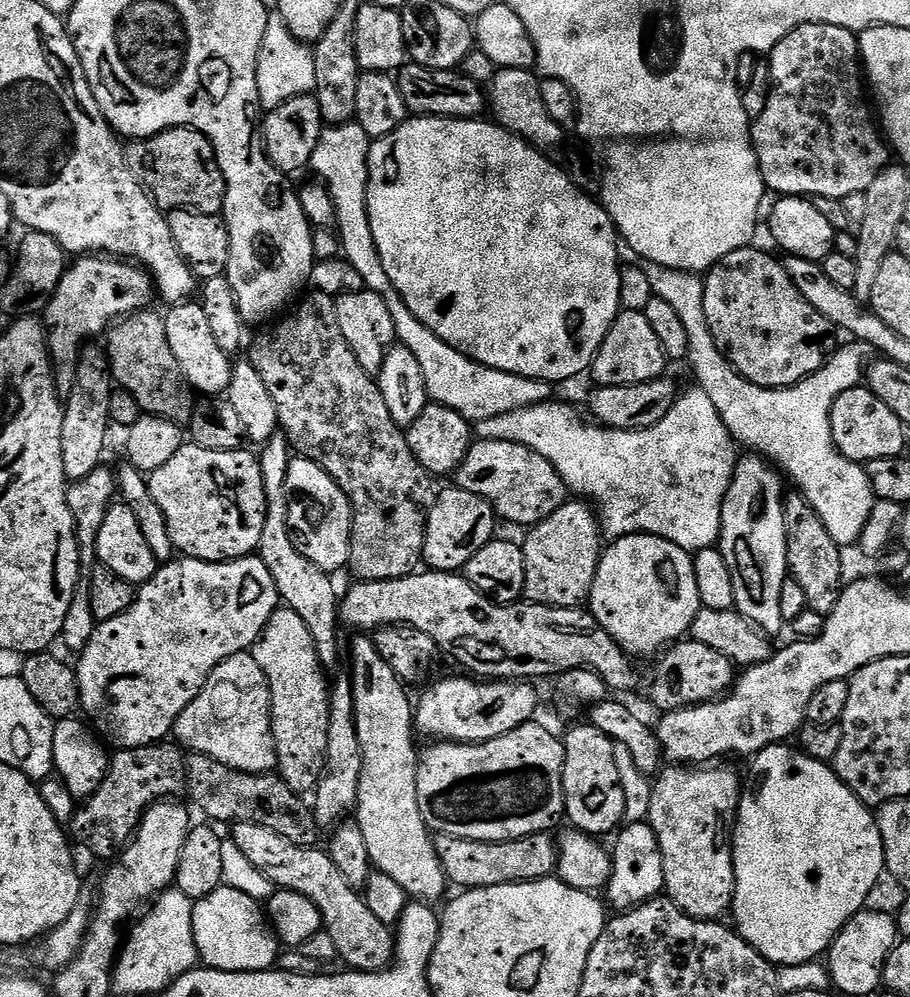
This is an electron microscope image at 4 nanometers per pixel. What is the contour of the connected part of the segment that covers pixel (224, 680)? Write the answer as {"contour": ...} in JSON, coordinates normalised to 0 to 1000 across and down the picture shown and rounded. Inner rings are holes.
{"contour":[[[263,654],[245,662],[231,676],[218,700],[213,700],[213,704],[209,704],[209,708],[196,716],[191,742],[208,755],[235,760],[259,774],[298,775],[303,770],[303,745],[299,735],[299,701],[288,668],[284,668],[273,654]]]}

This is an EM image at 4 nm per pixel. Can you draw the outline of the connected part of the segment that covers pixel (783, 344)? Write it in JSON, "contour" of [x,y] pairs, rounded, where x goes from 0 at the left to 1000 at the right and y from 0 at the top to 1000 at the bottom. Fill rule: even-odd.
{"contour":[[[831,247],[812,249],[807,251],[807,255],[798,255],[798,259],[778,270],[773,282],[776,327],[780,327],[780,335],[800,364],[825,385],[838,389],[866,389],[898,373],[919,352],[920,334],[913,323],[903,319],[903,315],[899,315],[899,311],[895,311],[895,307],[877,295],[877,287],[868,283],[868,275],[864,275],[860,264],[834,253]]]}

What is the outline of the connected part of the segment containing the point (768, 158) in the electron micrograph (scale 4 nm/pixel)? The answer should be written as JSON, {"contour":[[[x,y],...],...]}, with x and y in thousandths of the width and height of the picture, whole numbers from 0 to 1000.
{"contour":[[[882,24],[874,28],[868,34],[864,34],[864,38],[859,38],[859,42],[855,42],[848,47],[846,59],[848,59],[848,68],[846,67],[846,87],[842,110],[837,110],[837,114],[830,117],[824,124],[826,149],[831,152],[831,157],[835,163],[835,174],[840,180],[841,190],[845,194],[854,193],[852,196],[857,199],[863,197],[881,197],[885,199],[898,197],[899,199],[927,201],[934,195],[949,194],[956,187],[956,183],[960,183],[960,179],[965,179],[967,172],[977,168],[978,160],[976,160],[976,156],[978,157],[978,148],[969,139],[969,132],[960,119],[960,108],[956,103],[955,97],[954,100],[949,97],[949,92],[952,93],[952,77],[945,62],[944,35],[925,26]]]}

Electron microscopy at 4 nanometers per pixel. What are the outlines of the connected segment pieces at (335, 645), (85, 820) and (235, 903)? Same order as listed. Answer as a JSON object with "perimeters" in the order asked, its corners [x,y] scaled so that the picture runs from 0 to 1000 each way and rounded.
{"perimeters":[[[[304,435],[295,440],[295,444],[285,450],[284,460],[288,467],[288,483],[292,493],[292,528],[288,528],[288,544],[284,551],[284,557],[288,564],[292,564],[292,572],[297,572],[297,580],[301,580],[301,588],[305,592],[311,609],[323,612],[332,624],[336,624],[336,632],[341,632],[341,640],[347,649],[347,655],[357,671],[365,672],[365,669],[374,662],[374,603],[375,599],[369,598],[369,590],[365,587],[366,579],[355,574],[341,560],[332,560],[321,543],[321,537],[316,531],[316,501],[314,499],[314,471],[318,463],[321,462],[322,454],[319,452],[316,438]]],[[[189,744],[131,751],[122,759],[112,788],[108,788],[104,796],[91,803],[79,818],[78,838],[81,843],[84,838],[82,846],[93,847],[110,863],[126,864],[149,838],[158,815],[168,806],[197,799],[193,797],[203,793],[203,761],[203,755]]],[[[243,889],[212,908],[213,941],[225,970],[245,975],[298,974],[307,964],[308,946],[297,934],[289,910],[264,893]]]]}

